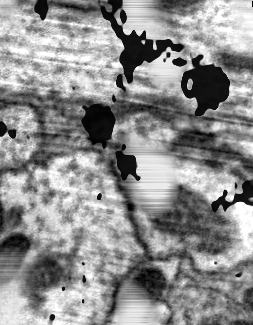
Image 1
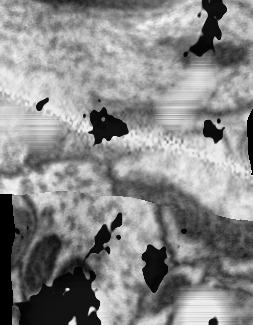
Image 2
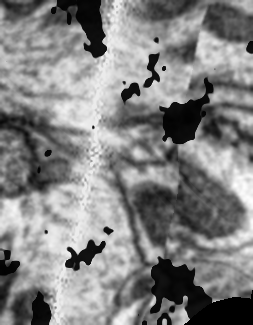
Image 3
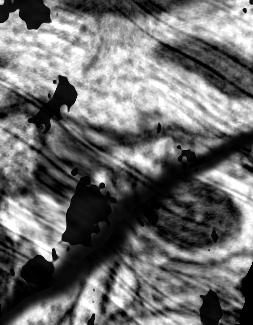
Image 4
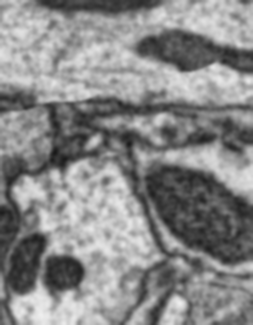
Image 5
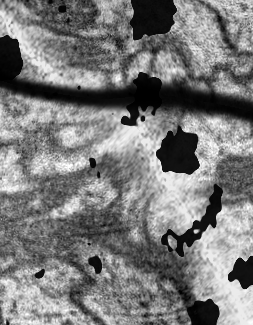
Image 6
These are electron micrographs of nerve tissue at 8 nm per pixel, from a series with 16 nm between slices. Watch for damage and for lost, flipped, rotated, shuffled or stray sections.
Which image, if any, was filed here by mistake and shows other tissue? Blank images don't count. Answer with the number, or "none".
6

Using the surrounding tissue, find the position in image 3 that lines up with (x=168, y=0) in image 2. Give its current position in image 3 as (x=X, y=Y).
(x=199, y=1)

